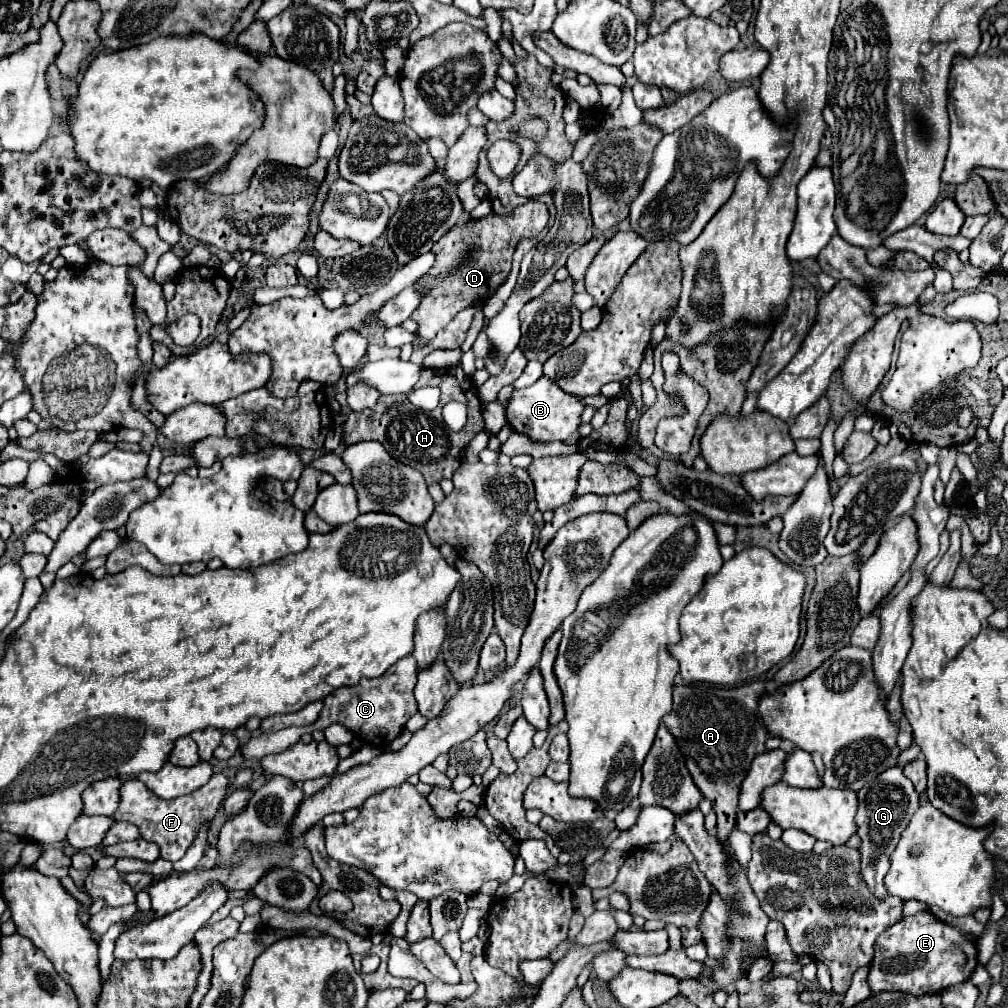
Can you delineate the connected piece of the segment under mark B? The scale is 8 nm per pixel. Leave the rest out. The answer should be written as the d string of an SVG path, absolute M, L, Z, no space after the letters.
M541 377L531 387L515 389L511 393L511 399L507 403L507 423L515 433L521 433L537 443L549 443L549 441L563 441L567 445L575 445L579 441L579 425L581 425L581 413L585 405L581 403L581 397L573 397L571 393L565 393L559 389L551 379Z

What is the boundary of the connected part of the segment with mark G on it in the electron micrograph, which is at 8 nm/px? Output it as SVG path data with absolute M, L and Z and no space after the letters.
M891 767L883 771L883 775L867 783L863 789L859 789L857 799L859 799L859 813L855 817L855 823L857 823L857 835L861 837L861 847L859 847L861 875L869 891L877 899L885 899L887 891L883 885L883 877L889 871L889 857L895 851L899 837L907 827L911 815L919 809L919 795L915 793L913 783L903 775L903 769Z

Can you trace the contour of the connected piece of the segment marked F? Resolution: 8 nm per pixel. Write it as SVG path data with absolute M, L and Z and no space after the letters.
M213 773L207 785L195 789L189 795L165 801L165 799L157 799L139 779L127 779L121 783L121 789L119 789L121 801L113 817L119 821L131 821L133 825L137 825L141 839L157 843L163 859L179 861L185 855L185 851L191 847L197 835L195 833L197 827L205 819L215 817L221 801L225 799L225 787L227 787L227 777L223 773Z

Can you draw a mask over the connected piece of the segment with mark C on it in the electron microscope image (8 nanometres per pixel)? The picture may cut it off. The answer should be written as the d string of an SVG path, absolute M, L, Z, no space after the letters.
M407 655L399 659L387 673L389 675L381 675L377 679L363 679L353 687L339 687L329 693L323 699L323 711L319 719L311 727L305 727L307 733L313 733L315 729L323 731L333 723L339 723L347 727L353 735L357 735L361 741L377 749L385 749L395 737L403 733L405 723L417 713L417 703L413 697L413 687L417 683L417 661L413 655Z

